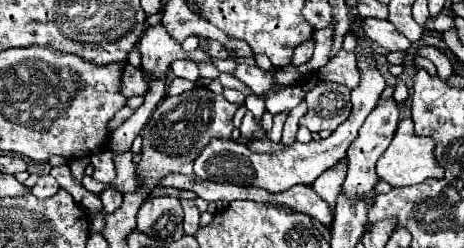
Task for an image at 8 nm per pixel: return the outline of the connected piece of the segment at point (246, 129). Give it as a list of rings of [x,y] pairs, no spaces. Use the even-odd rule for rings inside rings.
[[[247,110],[247,114],[245,114],[243,124],[241,124],[239,130],[241,130],[241,136],[255,136],[255,138],[259,138],[259,140],[265,140],[265,130],[255,124],[255,118],[253,118],[253,114],[251,114],[249,110]]]

